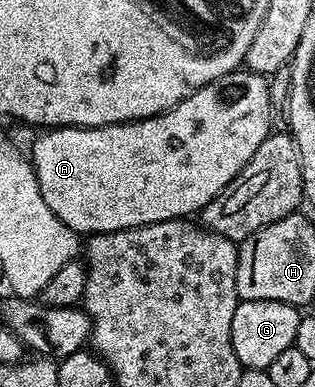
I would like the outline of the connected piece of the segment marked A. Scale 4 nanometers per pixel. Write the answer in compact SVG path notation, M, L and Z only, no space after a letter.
M243 67L200 87L166 113L157 113L142 121L91 129L83 129L81 125L47 128L43 137L35 139L34 150L28 153L44 203L79 235L124 231L201 214L202 208L219 197L228 183L240 175L248 159L256 155L256 147L270 136L269 85L263 74L251 73Z

